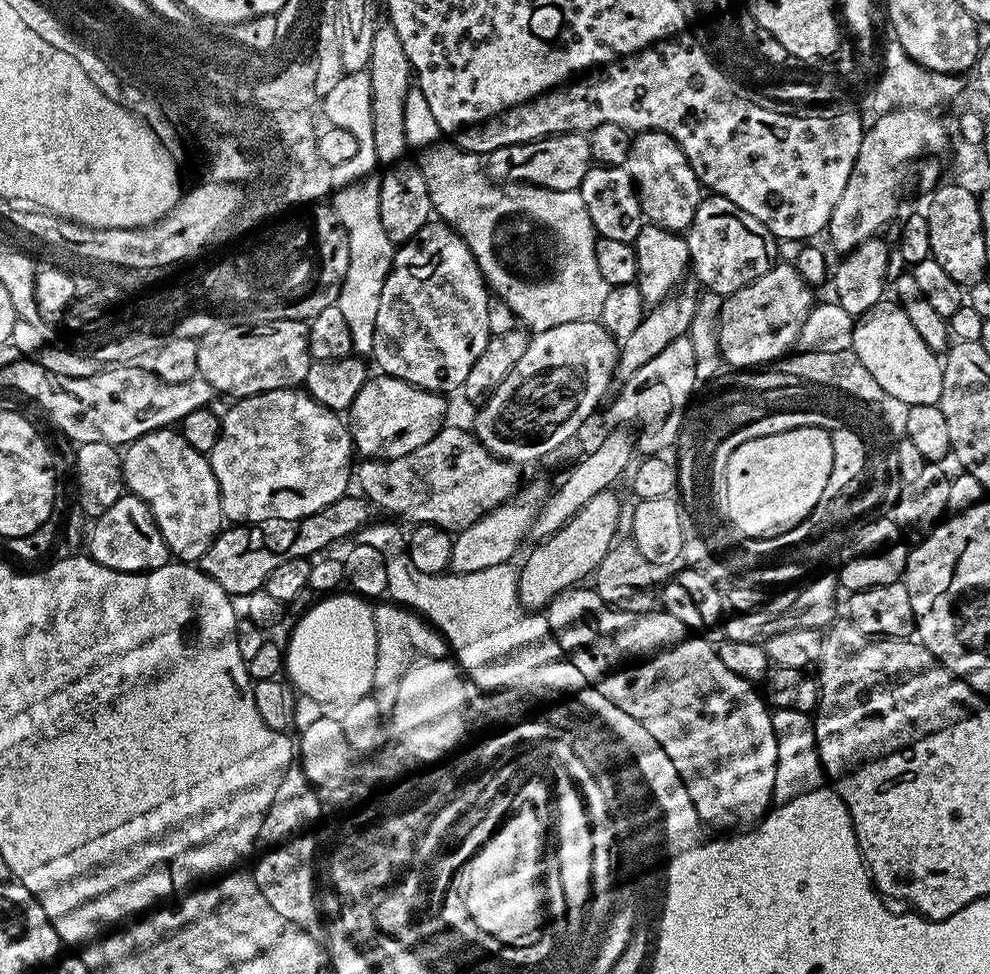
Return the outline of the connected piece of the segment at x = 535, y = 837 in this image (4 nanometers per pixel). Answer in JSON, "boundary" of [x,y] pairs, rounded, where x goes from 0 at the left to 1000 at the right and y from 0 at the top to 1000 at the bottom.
{"boundary":[[[538,829],[533,834],[525,834],[509,854],[501,854],[501,862],[493,862],[487,874],[478,878],[473,890],[473,902],[469,912],[471,930],[475,940],[498,966],[506,965],[506,970],[531,972],[546,960],[545,932],[547,936],[547,887],[545,891],[545,857],[549,850],[545,847],[547,838]]]}

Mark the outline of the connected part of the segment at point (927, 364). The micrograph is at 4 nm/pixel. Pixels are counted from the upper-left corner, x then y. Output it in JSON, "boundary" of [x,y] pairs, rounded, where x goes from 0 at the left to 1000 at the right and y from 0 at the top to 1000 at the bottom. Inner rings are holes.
{"boundary":[[[897,311],[884,312],[875,323],[864,330],[865,338],[861,344],[861,360],[867,363],[867,368],[871,368],[875,380],[879,380],[879,384],[883,384],[887,396],[891,396],[891,400],[895,405],[907,409],[908,413],[913,413],[918,417],[923,415],[948,415],[952,409],[952,384],[954,383],[951,367],[941,361],[939,355],[935,355],[935,351],[931,351],[927,339],[923,339],[923,334],[919,332],[919,326],[915,326],[915,322],[909,316],[908,311]]]}

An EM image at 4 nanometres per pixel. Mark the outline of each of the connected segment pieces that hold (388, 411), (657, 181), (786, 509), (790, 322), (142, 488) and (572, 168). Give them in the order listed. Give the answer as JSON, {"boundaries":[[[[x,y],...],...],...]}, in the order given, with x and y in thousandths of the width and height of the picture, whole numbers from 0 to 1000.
{"boundaries":[[[[377,385],[362,400],[362,409],[349,424],[359,463],[374,472],[397,472],[422,462],[449,438],[453,411],[452,406],[426,400],[397,386]]],[[[644,136],[639,139],[634,167],[634,177],[642,189],[642,198],[651,217],[654,229],[664,230],[678,238],[690,239],[701,228],[701,220],[705,216],[709,204],[709,190],[707,184],[701,179],[689,150],[677,142],[672,136]]],[[[808,439],[794,441],[790,446],[762,450],[745,458],[733,474],[731,491],[731,512],[736,520],[736,530],[741,542],[751,551],[774,553],[790,548],[806,536],[816,533],[816,529],[828,517],[834,503],[834,494],[838,492],[838,478],[842,474],[842,462],[838,462],[838,444],[833,439]]],[[[788,269],[758,294],[730,305],[723,338],[730,373],[739,380],[767,379],[787,370],[807,350],[810,335],[814,335],[822,315],[820,302],[822,296],[807,283],[807,277],[799,270]]],[[[161,439],[128,457],[123,475],[128,504],[147,515],[171,568],[182,577],[201,577],[228,534],[213,471],[196,462],[181,443]]],[[[566,136],[530,148],[512,148],[491,160],[491,176],[498,186],[552,191],[556,195],[585,194],[588,183],[592,183],[598,171],[596,146],[588,136]]]]}

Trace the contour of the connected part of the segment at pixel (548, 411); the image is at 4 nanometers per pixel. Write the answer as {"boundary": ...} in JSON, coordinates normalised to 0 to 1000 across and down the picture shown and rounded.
{"boundary":[[[605,328],[568,331],[568,335],[540,342],[534,348],[531,363],[527,363],[523,376],[511,384],[507,396],[499,400],[496,409],[484,416],[482,423],[485,424],[481,427],[481,439],[479,438],[481,451],[503,470],[514,472],[522,478],[530,478],[536,472],[545,472],[548,468],[556,467],[597,429],[598,422],[605,417],[614,397],[620,394],[625,367],[622,346],[610,338]]]}

